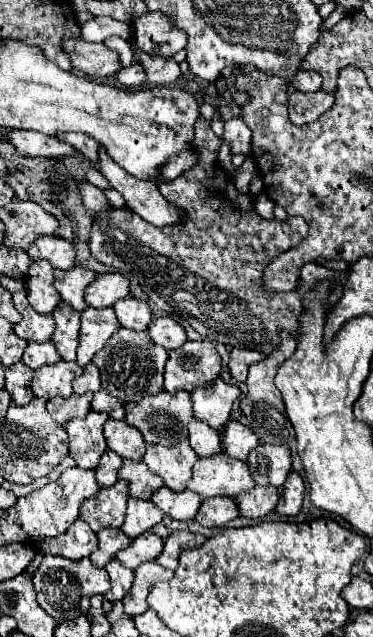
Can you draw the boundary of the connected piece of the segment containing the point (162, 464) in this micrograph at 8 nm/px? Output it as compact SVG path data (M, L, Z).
M182 441L174 447L150 443L142 461L148 469L164 479L164 485L174 491L184 491L186 481L192 477L192 465L196 463L198 455L190 449L188 441Z

